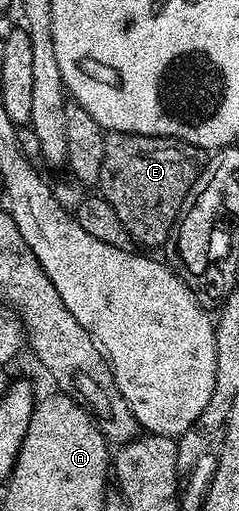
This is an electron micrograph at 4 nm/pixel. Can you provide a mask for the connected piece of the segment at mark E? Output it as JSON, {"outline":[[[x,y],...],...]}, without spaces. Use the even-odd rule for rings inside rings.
{"outline":[[[111,131],[103,145],[103,169],[99,169],[97,178],[99,194],[113,206],[115,217],[123,221],[123,229],[134,244],[161,249],[169,242],[183,201],[201,175],[202,166],[202,148],[182,139]]]}

